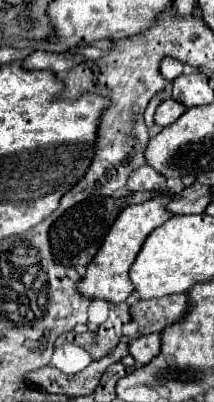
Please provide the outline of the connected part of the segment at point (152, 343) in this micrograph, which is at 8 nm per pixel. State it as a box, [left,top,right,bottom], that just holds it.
[128,333,160,365]

